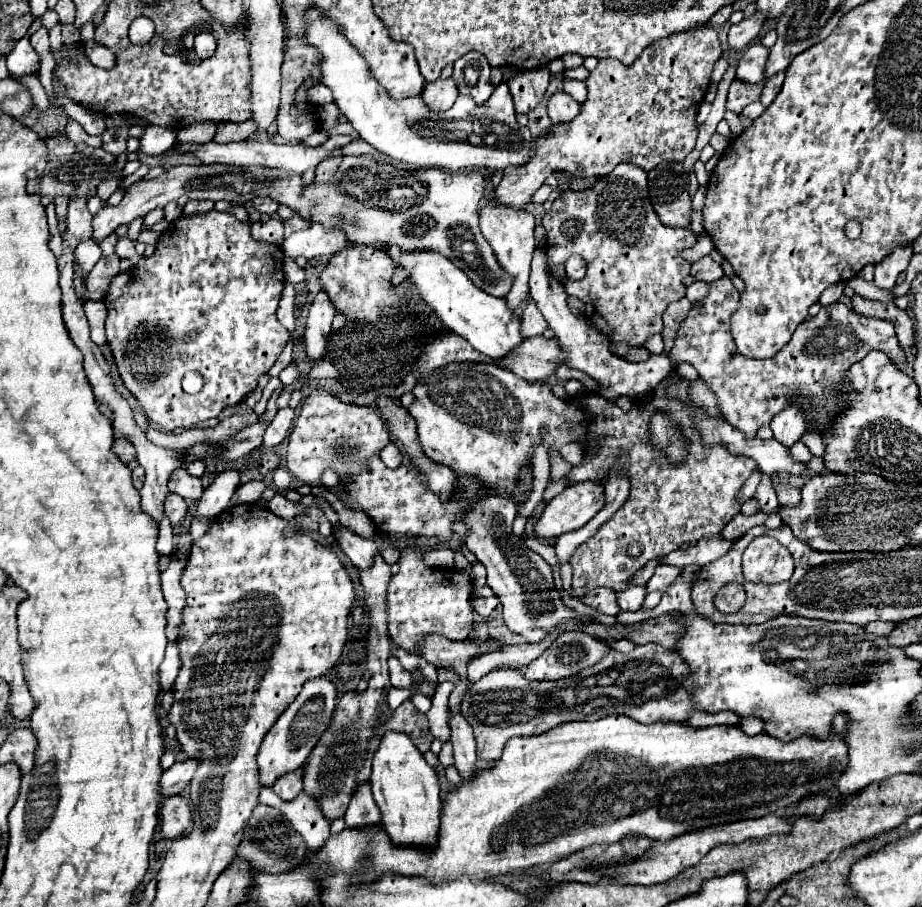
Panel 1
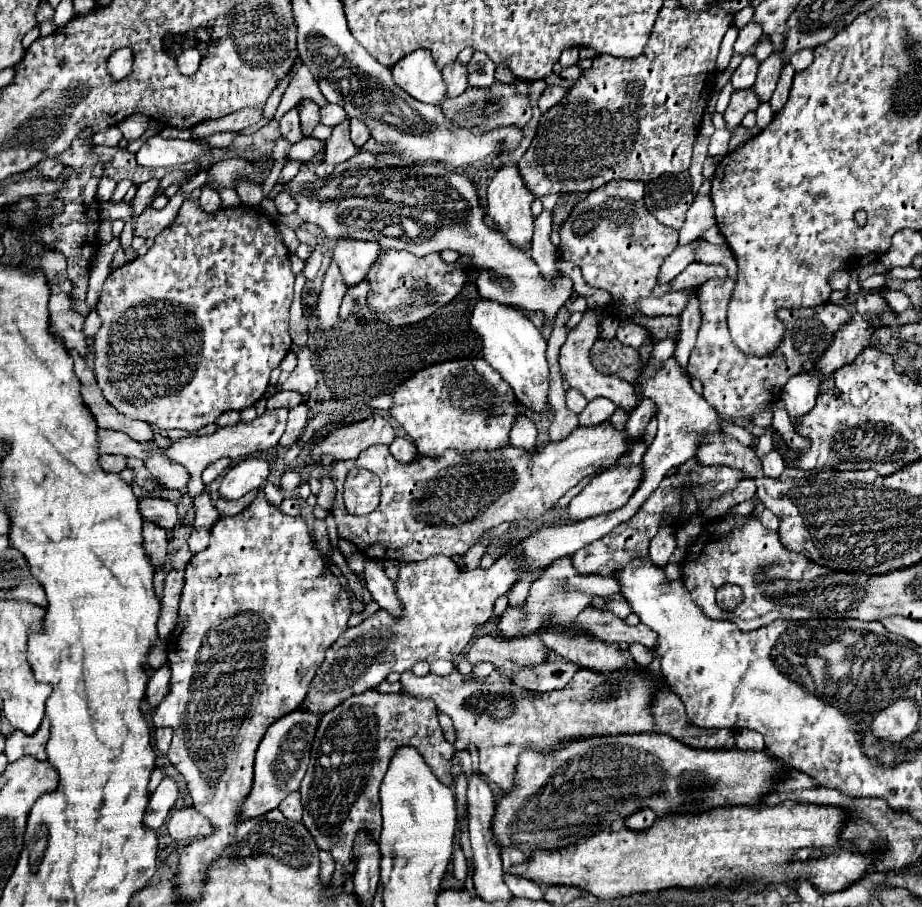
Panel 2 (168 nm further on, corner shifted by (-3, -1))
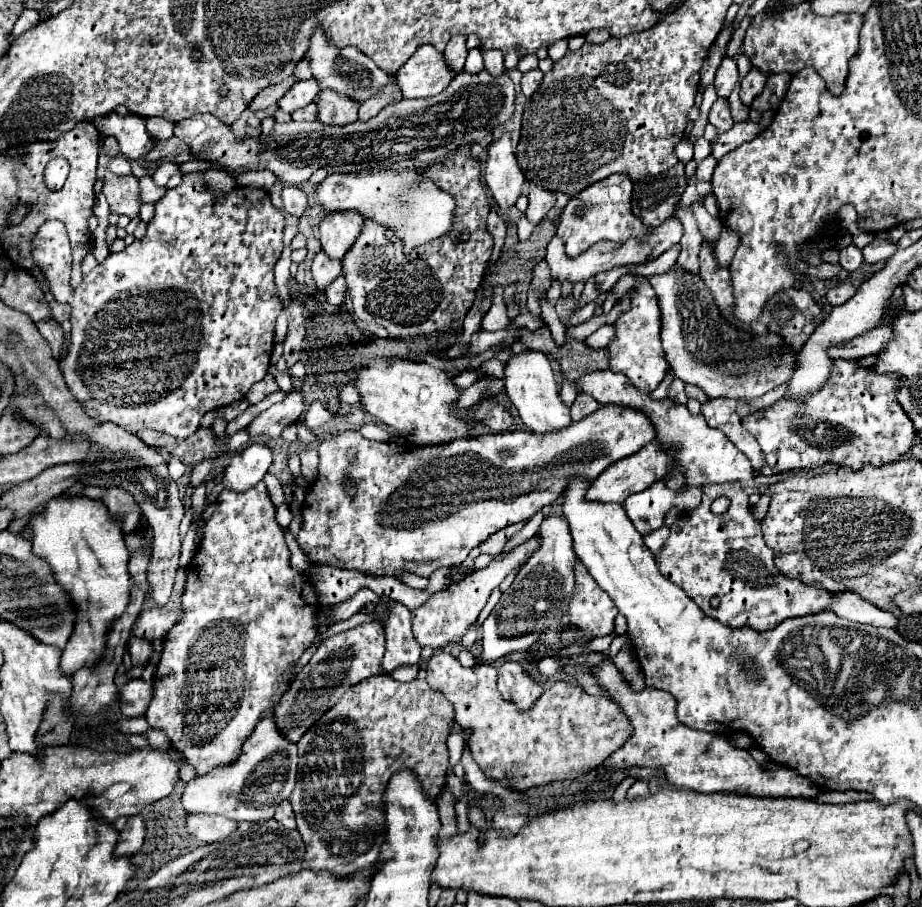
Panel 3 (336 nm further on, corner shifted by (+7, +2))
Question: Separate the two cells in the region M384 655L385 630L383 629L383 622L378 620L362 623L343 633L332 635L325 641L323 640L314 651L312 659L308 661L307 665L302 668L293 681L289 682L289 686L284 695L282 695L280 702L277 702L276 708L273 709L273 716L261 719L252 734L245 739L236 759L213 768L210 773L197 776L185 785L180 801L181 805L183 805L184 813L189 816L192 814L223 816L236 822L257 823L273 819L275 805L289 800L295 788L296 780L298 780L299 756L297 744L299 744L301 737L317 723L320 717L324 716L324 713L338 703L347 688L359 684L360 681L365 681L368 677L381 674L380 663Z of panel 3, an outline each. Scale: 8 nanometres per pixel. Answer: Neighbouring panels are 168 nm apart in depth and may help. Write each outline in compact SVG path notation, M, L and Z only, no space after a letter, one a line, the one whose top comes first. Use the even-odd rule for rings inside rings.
M378 620L362 623L323 640L314 651L312 659L289 682L280 702L273 709L273 724L279 735L291 744L299 744L304 733L338 703L347 688L381 674L380 663L384 655L385 630L383 622Z
M273 716L261 719L245 739L239 755L230 763L215 767L185 785L181 796L184 813L223 816L236 822L269 821L275 805L289 800L299 776L297 744L291 744L277 732Z

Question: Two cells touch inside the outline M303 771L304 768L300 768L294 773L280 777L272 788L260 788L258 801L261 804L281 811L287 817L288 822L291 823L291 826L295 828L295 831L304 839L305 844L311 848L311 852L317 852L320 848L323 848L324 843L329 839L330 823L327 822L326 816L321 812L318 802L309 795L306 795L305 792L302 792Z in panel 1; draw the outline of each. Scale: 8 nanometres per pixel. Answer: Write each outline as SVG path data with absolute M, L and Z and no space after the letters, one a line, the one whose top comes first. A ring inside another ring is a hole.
M300 768L294 773L280 777L279 780L275 782L272 789L281 800L290 801L301 794L303 790L303 771L304 768Z
M263 787L260 788L258 801L281 811L311 848L311 852L319 851L329 839L330 823L321 812L318 802L305 792L290 801L283 801L271 787Z

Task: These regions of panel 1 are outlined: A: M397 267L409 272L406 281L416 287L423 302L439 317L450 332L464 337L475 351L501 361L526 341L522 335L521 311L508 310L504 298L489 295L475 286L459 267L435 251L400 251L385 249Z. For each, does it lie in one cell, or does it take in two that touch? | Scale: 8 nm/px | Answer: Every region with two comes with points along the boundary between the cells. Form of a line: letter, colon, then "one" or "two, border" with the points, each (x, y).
A: one

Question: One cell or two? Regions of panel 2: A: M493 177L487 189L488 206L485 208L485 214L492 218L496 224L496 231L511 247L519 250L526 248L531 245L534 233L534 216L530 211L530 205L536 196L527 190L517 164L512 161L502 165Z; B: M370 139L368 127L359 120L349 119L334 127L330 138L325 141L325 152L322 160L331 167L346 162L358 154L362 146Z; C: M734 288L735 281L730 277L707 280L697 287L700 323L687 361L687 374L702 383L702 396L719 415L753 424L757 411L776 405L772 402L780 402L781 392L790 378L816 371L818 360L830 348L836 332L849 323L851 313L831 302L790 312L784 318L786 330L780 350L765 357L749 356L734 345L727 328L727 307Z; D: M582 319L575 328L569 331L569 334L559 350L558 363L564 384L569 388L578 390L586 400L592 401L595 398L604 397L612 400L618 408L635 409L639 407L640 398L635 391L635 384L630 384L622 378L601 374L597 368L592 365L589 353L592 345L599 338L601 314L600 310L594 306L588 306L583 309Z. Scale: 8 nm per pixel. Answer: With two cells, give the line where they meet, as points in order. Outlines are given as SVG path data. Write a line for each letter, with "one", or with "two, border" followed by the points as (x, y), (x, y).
A: one
B: two, border (349, 121), (349, 138), (360, 149)
C: one
D: one

